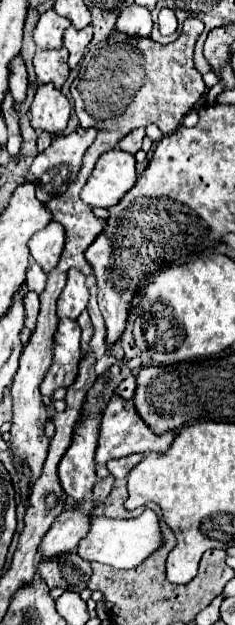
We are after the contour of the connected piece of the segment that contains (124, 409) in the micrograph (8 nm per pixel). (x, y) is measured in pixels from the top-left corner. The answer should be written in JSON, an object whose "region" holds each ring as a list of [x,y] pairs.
{"region":[[[113,393],[113,397],[109,399],[109,405],[105,407],[105,413],[103,413],[95,461],[105,465],[111,459],[121,459],[121,457],[127,457],[133,453],[151,453],[151,451],[165,453],[165,451],[169,451],[173,439],[175,439],[175,431],[167,431],[161,435],[153,433],[149,429],[149,425],[145,425],[145,421],[141,421],[141,415],[137,413],[133,399],[123,399],[117,393]]]}

